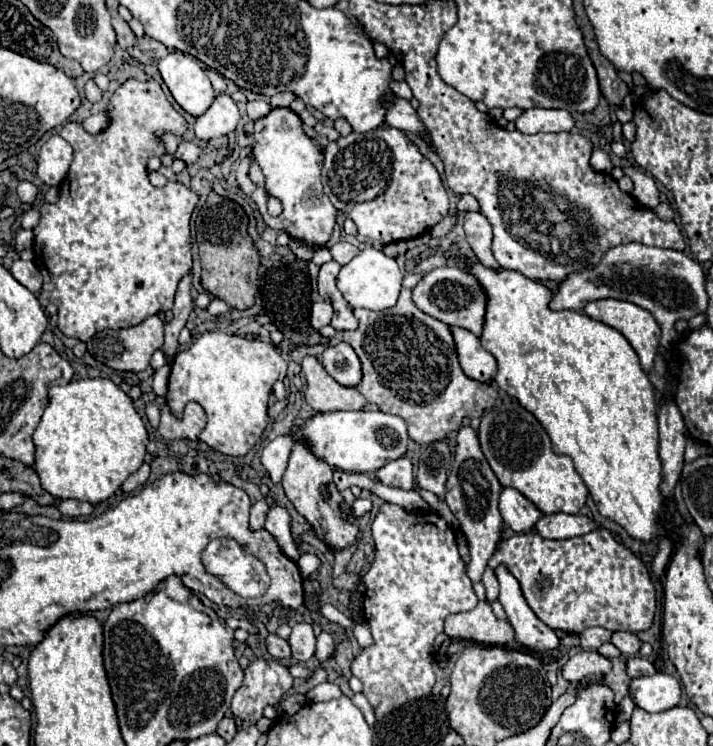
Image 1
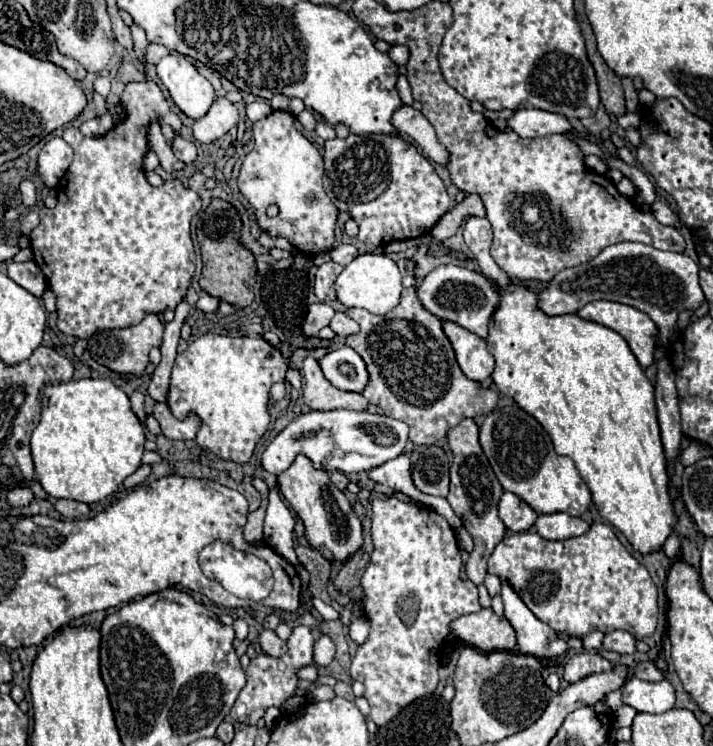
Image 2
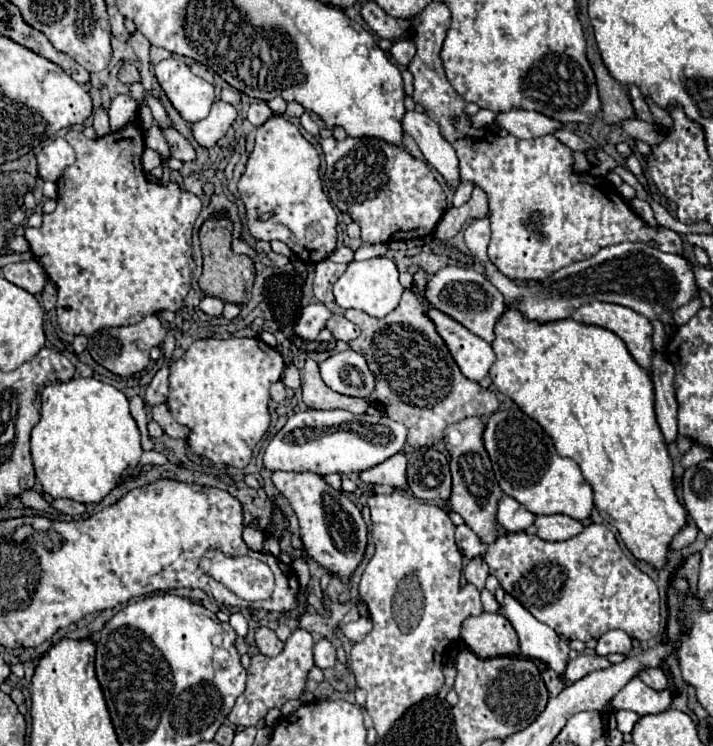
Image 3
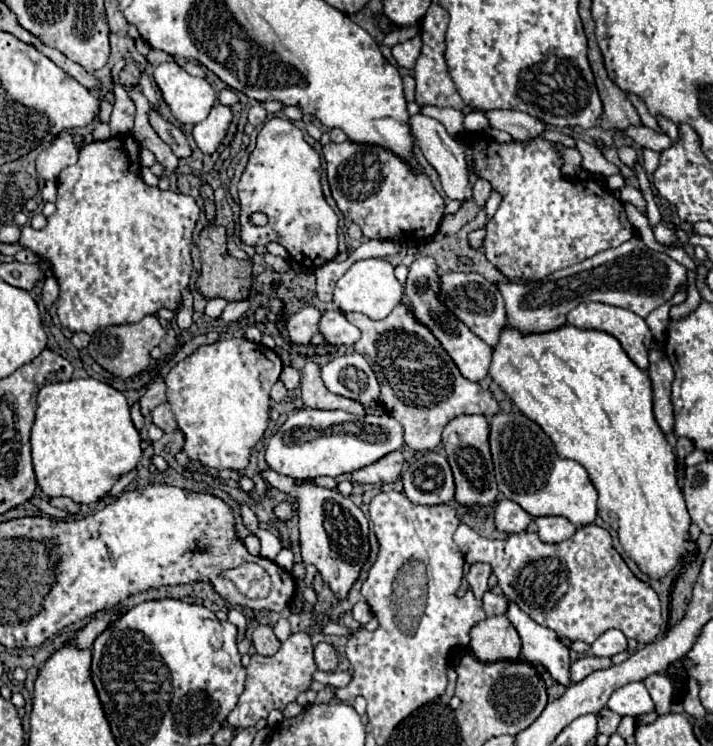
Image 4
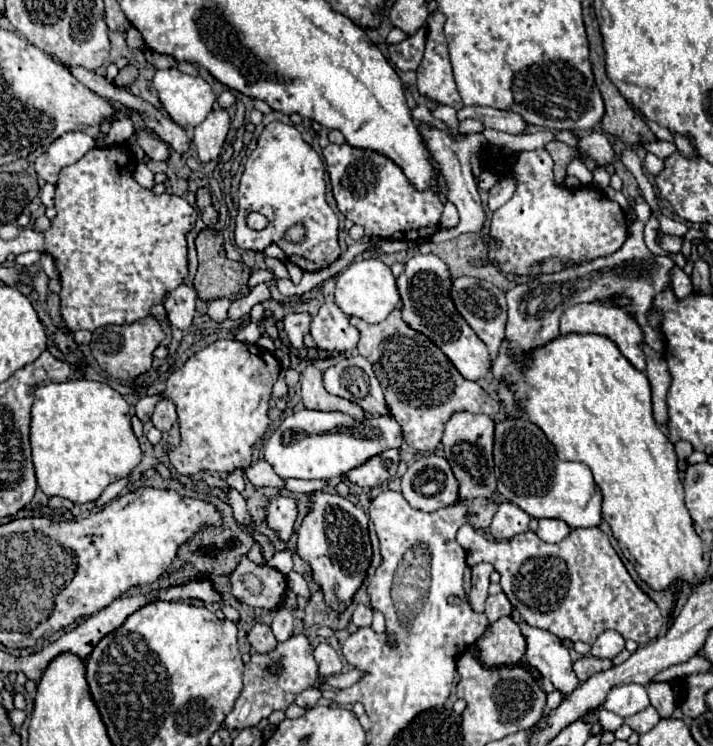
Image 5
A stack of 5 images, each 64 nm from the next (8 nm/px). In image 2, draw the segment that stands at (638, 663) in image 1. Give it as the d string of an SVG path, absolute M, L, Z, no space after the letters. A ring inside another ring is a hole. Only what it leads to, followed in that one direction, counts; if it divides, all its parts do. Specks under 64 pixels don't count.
M640 662L640 664L636 664L636 666L632 668L632 674L634 674L636 678L648 680L648 682L658 682L658 680L664 678L662 672L654 666L654 662Z

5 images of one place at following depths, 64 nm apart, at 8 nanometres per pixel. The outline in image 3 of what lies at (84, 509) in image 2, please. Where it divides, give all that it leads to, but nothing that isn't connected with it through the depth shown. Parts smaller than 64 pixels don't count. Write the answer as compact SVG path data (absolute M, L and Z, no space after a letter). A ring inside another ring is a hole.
M54 500L52 506L56 510L60 510L62 514L68 514L68 516L82 516L86 512L86 506L80 504L80 502L74 502L74 500Z

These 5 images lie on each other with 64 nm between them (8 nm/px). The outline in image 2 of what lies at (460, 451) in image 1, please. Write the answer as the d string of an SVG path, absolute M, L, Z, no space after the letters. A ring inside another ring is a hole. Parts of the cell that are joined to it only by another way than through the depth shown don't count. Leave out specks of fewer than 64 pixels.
M462 420L456 428L452 428L448 432L448 442L450 442L450 450L454 454L454 460L450 466L450 492L446 496L452 510L462 520L464 528L470 532L470 536L474 540L474 550L470 552L470 560L466 564L466 576L474 584L484 582L488 556L492 554L496 544L506 534L506 526L498 516L498 500L500 500L504 488L500 486L498 478L494 476L480 444L478 444L478 430L480 428L476 426L474 420Z

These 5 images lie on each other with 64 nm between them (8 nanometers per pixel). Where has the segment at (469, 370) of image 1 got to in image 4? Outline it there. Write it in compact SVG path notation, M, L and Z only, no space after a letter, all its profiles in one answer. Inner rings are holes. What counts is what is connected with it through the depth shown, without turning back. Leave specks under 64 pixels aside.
M428 256L424 258L418 258L414 260L414 264L410 266L410 274L408 274L408 280L404 284L404 298L408 298L416 318L428 326L434 336L440 340L440 344L444 346L444 350L448 352L448 356L456 362L458 370L462 372L464 378L472 380L472 382L480 382L486 374L488 374L488 368L490 368L490 362L492 362L492 348L480 340L474 332L470 332L470 328L460 322L440 300L438 300L438 274L436 274L436 262Z

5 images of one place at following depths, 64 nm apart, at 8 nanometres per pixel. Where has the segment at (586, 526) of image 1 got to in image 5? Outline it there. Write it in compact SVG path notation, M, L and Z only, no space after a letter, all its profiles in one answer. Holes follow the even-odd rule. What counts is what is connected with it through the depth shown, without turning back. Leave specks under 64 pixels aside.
M540 518L538 520L538 532L536 534L544 542L560 542L570 532L572 532L572 528L564 520L556 520L556 518Z

